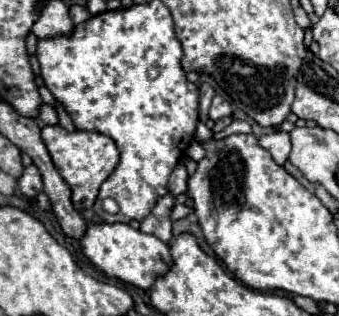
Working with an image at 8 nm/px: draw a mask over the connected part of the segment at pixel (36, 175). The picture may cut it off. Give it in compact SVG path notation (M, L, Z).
M27 166L19 178L19 190L29 196L35 198L39 192L43 192L43 180L41 180L41 172L37 170L37 166Z

